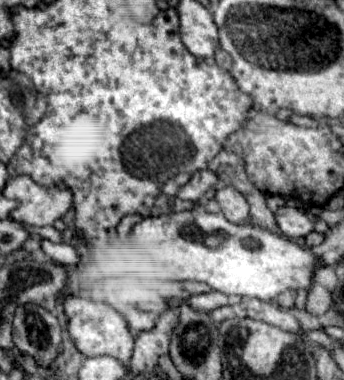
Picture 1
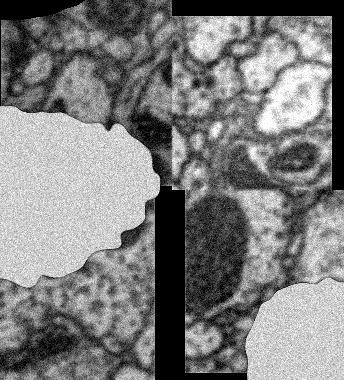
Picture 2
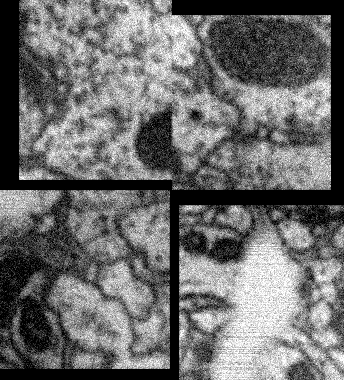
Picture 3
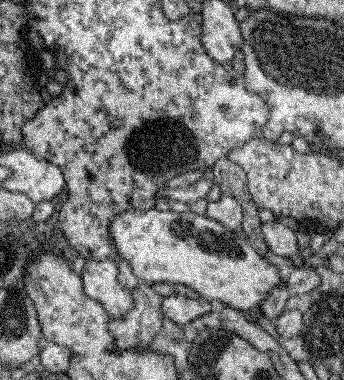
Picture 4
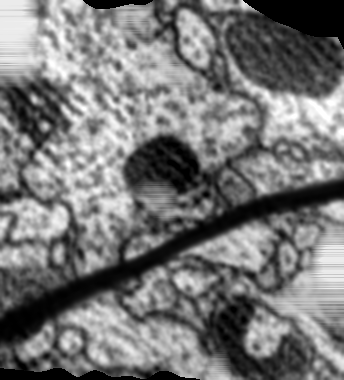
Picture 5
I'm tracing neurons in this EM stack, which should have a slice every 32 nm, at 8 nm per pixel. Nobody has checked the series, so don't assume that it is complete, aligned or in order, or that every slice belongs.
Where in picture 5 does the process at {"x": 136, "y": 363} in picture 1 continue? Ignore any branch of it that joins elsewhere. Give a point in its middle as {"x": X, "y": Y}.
{"x": 155, "y": 295}

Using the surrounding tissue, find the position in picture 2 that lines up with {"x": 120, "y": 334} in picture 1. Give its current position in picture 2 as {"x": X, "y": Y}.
{"x": 301, "y": 76}

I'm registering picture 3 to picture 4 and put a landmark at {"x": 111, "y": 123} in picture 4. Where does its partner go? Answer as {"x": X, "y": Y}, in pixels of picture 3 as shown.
{"x": 119, "y": 125}

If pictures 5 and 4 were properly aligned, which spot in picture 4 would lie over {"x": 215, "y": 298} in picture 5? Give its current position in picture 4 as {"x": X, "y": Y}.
{"x": 199, "y": 327}

